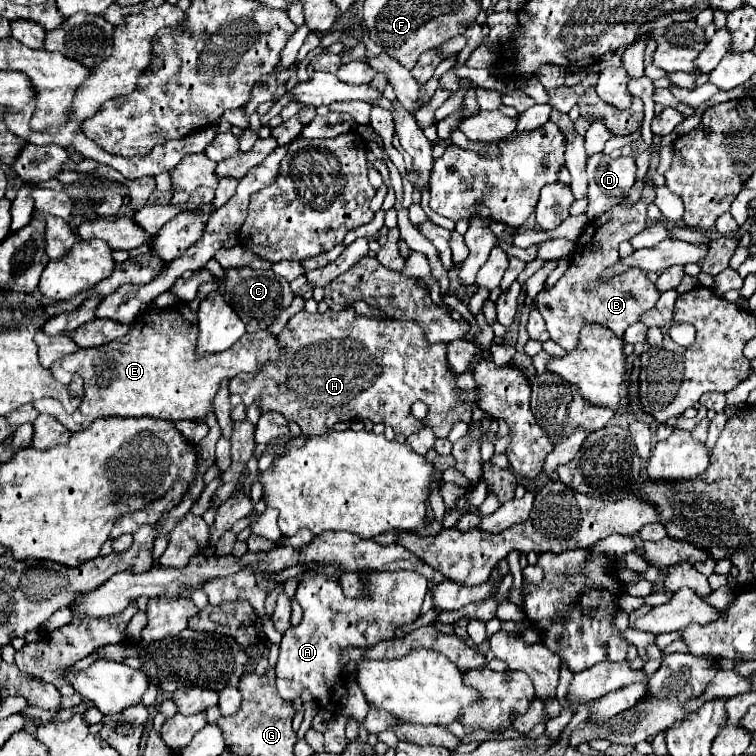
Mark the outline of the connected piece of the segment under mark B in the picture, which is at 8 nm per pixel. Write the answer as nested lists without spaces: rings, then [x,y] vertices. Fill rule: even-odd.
[[[644,185],[642,197],[634,205],[616,205],[608,209],[604,215],[592,219],[584,233],[576,241],[576,249],[570,255],[570,267],[566,273],[558,279],[558,283],[548,289],[546,293],[540,291],[536,297],[538,311],[542,313],[546,327],[550,331],[550,339],[564,347],[564,351],[574,351],[578,347],[580,329],[588,323],[604,325],[616,333],[618,339],[624,339],[624,331],[640,321],[640,315],[650,311],[658,299],[660,291],[654,283],[650,283],[644,275],[644,271],[632,267],[620,275],[614,275],[610,279],[602,279],[602,273],[610,267],[614,267],[620,261],[618,245],[624,239],[632,239],[634,235],[642,233],[646,229],[646,209],[656,199],[656,187]]]

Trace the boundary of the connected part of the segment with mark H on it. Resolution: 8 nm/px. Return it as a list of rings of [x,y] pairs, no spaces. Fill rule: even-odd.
[[[306,309],[298,311],[284,331],[278,335],[280,345],[286,353],[270,363],[264,371],[254,375],[236,375],[228,389],[232,395],[240,395],[244,405],[258,405],[262,413],[282,413],[288,421],[296,421],[302,427],[304,435],[322,435],[324,427],[332,427],[338,421],[354,421],[354,419],[370,419],[374,423],[382,423],[392,427],[398,435],[412,435],[422,425],[430,425],[436,437],[448,437],[454,423],[470,423],[472,421],[472,401],[458,399],[458,373],[450,369],[446,359],[446,343],[430,343],[424,335],[424,329],[416,321],[380,321],[368,319],[352,309],[326,313],[308,313]],[[414,401],[424,401],[428,405],[428,415],[424,421],[418,421],[410,413],[410,405]]]

